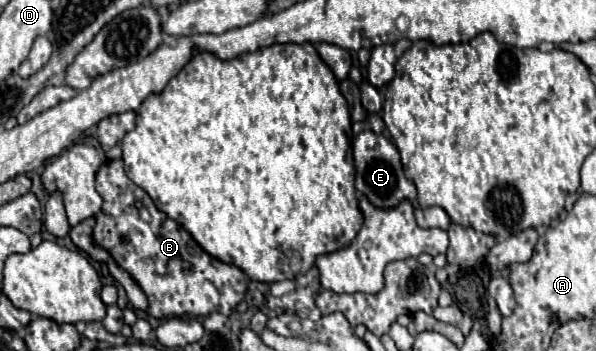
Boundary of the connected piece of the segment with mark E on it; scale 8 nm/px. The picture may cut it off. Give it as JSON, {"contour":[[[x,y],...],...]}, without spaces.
{"contour":[[[363,130],[356,135],[351,143],[353,158],[355,158],[355,168],[357,168],[357,178],[355,178],[355,188],[365,194],[375,206],[379,208],[393,208],[397,206],[403,198],[415,200],[417,192],[413,182],[409,182],[403,174],[403,166],[399,160],[399,152],[393,146],[391,140],[387,140],[383,134],[375,134],[371,130]]]}

